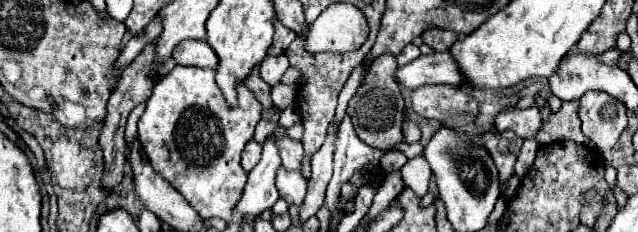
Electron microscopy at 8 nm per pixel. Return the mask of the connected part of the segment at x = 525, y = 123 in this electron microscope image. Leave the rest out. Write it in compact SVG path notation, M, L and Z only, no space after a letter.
M505 107L495 117L495 129L499 129L499 131L511 129L521 139L535 137L535 133L539 131L539 127L541 127L541 115L539 115L539 109L537 107L529 107L529 109Z

